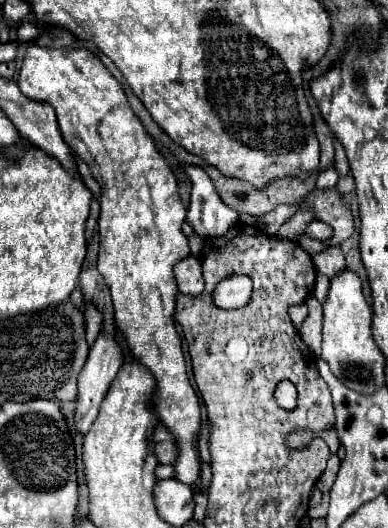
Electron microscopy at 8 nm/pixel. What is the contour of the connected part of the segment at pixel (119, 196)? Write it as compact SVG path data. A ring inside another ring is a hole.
M33 45L27 49L17 83L21 87L21 93L27 95L29 99L33 97L39 103L47 103L55 107L59 131L65 143L75 153L79 153L79 157L89 165L89 169L93 171L93 177L99 181L103 189L101 217L99 217L101 243L99 243L97 267L111 289L115 323L119 331L123 333L133 353L133 359L149 367L149 371L153 371L157 379L155 411L161 423L177 437L177 445L179 445L179 457L173 465L177 471L177 481L193 485L199 477L199 455L195 449L195 441L199 435L201 405L189 383L185 357L181 349L181 337L177 335L173 325L175 295L177 295L173 265L189 255L187 237L181 231L181 223L185 221L187 208L179 197L173 169L155 147L151 135L145 131L139 117L129 107L119 81L87 49L49 49L49 47Z

